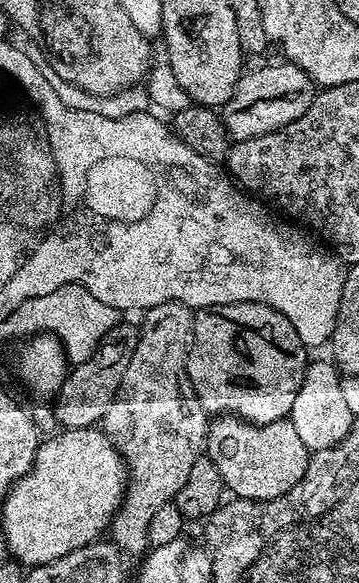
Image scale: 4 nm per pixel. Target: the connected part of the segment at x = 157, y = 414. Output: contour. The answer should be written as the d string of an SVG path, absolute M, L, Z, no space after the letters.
M165 303L150 308L141 319L138 344L132 353L132 361L128 361L124 381L120 381L120 389L112 405L108 405L108 413L100 424L101 430L105 431L114 448L122 455L125 473L128 476L122 494L122 504L114 514L108 535L118 544L119 551L123 553L131 551L134 555L139 554L138 556L150 547L148 524L152 522L152 513L156 513L160 505L175 498L186 482L196 459L204 455L208 426L206 410L196 397L196 389L192 389L192 381L186 368L186 352L190 342L194 340L194 311L183 303Z

